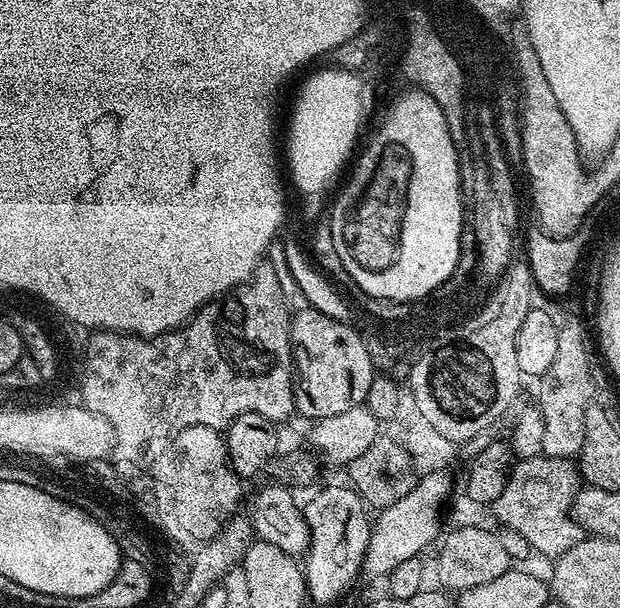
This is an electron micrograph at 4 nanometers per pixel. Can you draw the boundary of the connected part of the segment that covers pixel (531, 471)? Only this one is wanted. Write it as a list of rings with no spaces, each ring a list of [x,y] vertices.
[[[540,455],[519,461],[512,468],[505,491],[496,499],[493,512],[502,526],[521,533],[534,552],[554,559],[584,538],[584,530],[572,513],[580,487],[578,466],[570,458]]]

